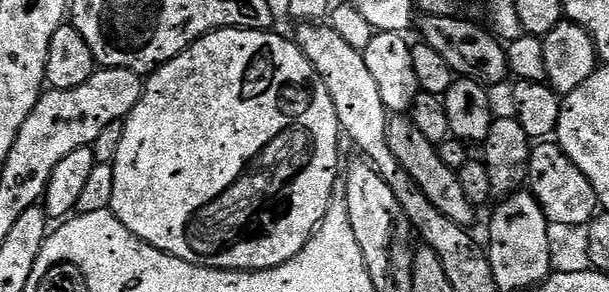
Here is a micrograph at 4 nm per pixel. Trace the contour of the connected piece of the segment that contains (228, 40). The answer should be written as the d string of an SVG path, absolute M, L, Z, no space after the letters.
M219 28L216 32L209 32L206 36L200 36L194 44L189 45L175 58L171 58L166 64L158 66L148 79L144 81L139 102L129 112L129 115L125 117L123 123L125 129L123 130L123 138L119 141L119 154L115 154L112 162L113 173L115 174L115 194L111 205L113 215L119 218L119 222L123 222L123 226L127 226L127 230L131 230L131 234L135 234L145 244L158 248L161 252L166 252L168 256L174 256L183 262L191 262L204 268L222 268L228 272L258 272L259 270L274 268L275 266L283 266L288 260L295 258L295 254L299 254L303 250L303 246L307 246L309 239L317 233L317 227L323 222L323 218L329 209L329 203L333 201L333 189L338 187L339 184L337 163L341 160L340 148L341 140L343 141L343 133L339 118L335 114L335 102L331 102L331 94L327 94L327 86L319 78L319 74L313 69L311 62L301 53L300 46L290 37L288 40L287 37L280 36L277 30Z

